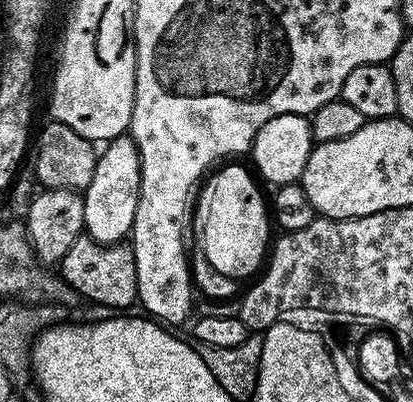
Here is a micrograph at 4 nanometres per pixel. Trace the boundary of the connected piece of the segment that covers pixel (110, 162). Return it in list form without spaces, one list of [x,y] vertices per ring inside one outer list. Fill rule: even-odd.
[[[128,134],[107,141],[103,148],[96,157],[94,178],[90,186],[83,189],[82,195],[84,197],[84,232],[94,242],[107,246],[121,243],[131,233],[134,210],[138,210],[138,198],[140,197],[140,155],[136,149],[136,143]]]

